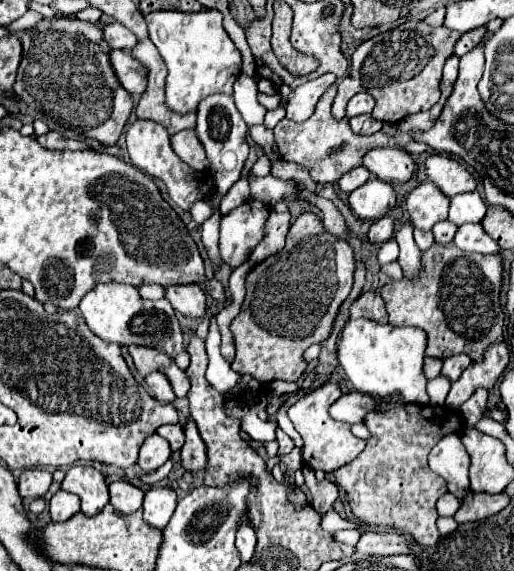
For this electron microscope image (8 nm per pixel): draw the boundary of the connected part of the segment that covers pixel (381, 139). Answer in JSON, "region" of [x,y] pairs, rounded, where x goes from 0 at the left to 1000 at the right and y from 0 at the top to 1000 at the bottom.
{"region":[[[646,147],[630,168],[623,172],[615,196],[588,217],[576,217],[568,210],[549,210],[537,224],[533,224],[533,238],[537,238],[537,252],[545,252],[545,270],[556,284],[580,284],[588,287],[611,319],[619,322],[646,322],[654,319],[661,308],[669,308],[673,301],[681,301],[681,294],[693,294],[704,287],[704,277],[716,263],[724,259],[743,259],[755,256],[759,242],[747,231],[732,231],[724,238],[693,238],[681,221],[677,221],[677,207],[669,210],[654,210],[646,203],[646,179],[654,168],[654,147]]]}

